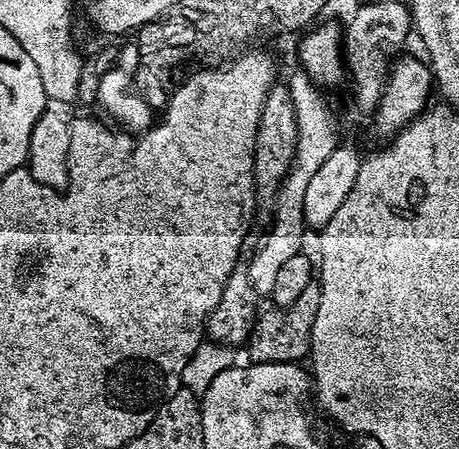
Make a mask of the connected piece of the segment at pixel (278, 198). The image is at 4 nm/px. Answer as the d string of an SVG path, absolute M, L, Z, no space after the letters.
M296 70L296 73L291 76L290 82L287 81L286 87L291 94L291 101L294 102L299 138L296 139L295 162L273 197L275 200L270 228L246 266L248 277L251 278L257 293L260 294L270 294L274 288L275 276L278 275L280 267L283 267L288 259L301 253L304 232L307 233L308 230L305 222L307 187L310 179L314 178L315 172L333 154L340 139L340 132L336 130L332 110L321 93L323 91L313 83L307 72Z

